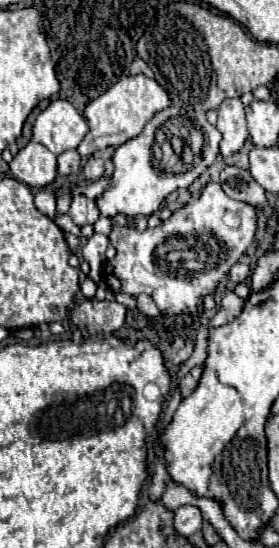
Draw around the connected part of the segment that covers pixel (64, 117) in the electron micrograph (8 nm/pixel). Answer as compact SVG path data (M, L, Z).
M55 99L45 111L39 113L33 125L33 141L59 155L67 149L75 149L87 131L89 127L85 117L69 101Z

